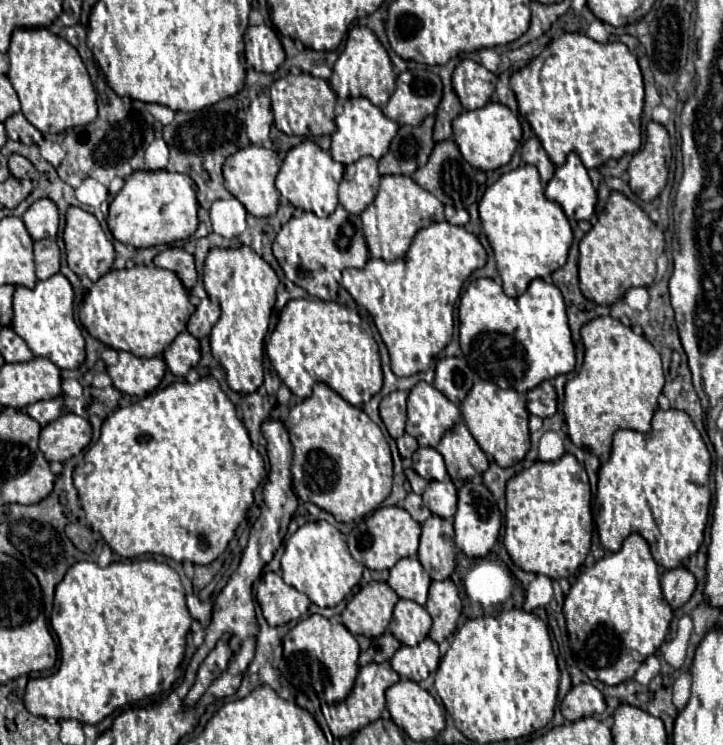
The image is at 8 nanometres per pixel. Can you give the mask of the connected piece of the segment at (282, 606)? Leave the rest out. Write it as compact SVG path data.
M271 570L261 576L257 600L265 620L271 626L281 626L291 620L299 620L303 614L307 614L307 608L311 604L311 600L303 592L295 590L293 586L287 586L283 578Z

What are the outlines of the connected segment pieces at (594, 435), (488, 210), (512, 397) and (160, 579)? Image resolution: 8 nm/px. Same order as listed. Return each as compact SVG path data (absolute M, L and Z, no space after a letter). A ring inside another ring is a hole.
M599 316L583 324L581 338L587 346L585 362L579 374L567 380L564 389L563 413L567 434L575 446L607 458L617 430L651 430L651 418L655 406L659 406L657 398L665 384L661 356L645 336L635 334L629 326L623 326L611 316Z
M519 166L493 182L479 202L479 218L495 252L497 270L507 296L521 296L531 280L545 278L565 264L573 232L563 208L545 198L535 166Z
M481 380L471 388L467 398L463 400L461 414L481 450L489 454L499 466L507 468L523 460L529 450L529 412L525 408L525 400L517 392L511 392L511 388L501 390L497 384Z
M81 560L81 562L75 562L65 578L57 584L55 588L55 606L53 606L53 630L59 638L59 648L61 648L61 666L59 666L59 672L57 674L51 674L51 676L45 676L45 678L35 678L35 680L29 680L25 689L25 708L35 714L35 716L43 716L43 718L55 718L55 720L67 720L67 718L75 718L79 720L81 724L99 724L105 716L113 714L115 710L127 706L127 704L133 704L133 702L139 702L139 700L145 700L145 698L151 698L151 696L157 696L157 694L165 694L171 690L173 682L177 680L179 676L179 666L181 666L181 660L183 660L183 650L185 650L185 636L191 628L191 614L187 610L187 604L185 604L185 592L183 592L183 586L181 586L181 580L179 580L179 574L163 564L163 562L155 562L155 560L135 560L135 562L113 562L105 568L97 566L95 562L89 562L89 560Z

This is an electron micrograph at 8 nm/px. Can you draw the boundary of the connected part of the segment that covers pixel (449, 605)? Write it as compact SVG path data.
M451 578L441 582L435 582L435 580L431 582L425 608L433 618L433 628L429 632L429 638L437 644L443 644L455 632L457 618L461 614L459 590Z

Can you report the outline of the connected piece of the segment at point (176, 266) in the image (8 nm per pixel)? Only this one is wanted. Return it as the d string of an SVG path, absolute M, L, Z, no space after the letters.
M173 246L173 248L167 248L167 250L159 252L153 258L153 264L159 266L159 268L175 272L181 278L181 282L187 290L191 290L195 286L195 280L197 280L195 262L193 262L193 256L189 252L185 252L183 248Z

